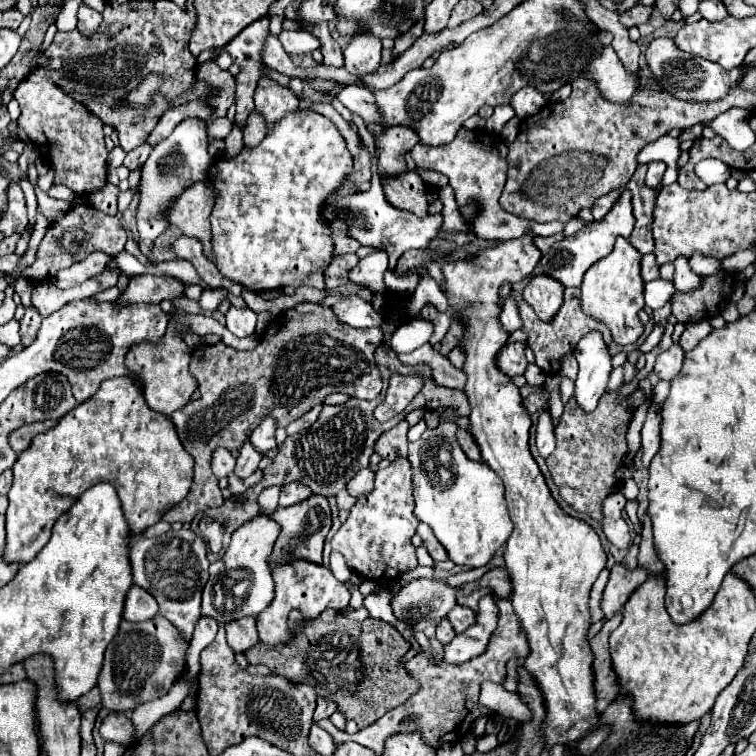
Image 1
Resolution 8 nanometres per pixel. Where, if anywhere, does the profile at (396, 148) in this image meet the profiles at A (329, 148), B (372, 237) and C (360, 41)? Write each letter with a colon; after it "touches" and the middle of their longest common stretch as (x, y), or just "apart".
A: apart
B: touches (377, 155)
C: apart

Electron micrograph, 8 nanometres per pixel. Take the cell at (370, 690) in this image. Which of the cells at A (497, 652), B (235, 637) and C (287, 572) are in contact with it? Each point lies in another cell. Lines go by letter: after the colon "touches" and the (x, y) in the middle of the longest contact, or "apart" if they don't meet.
A: touches (400, 704)
B: touches (251, 647)
C: touches (274, 647)

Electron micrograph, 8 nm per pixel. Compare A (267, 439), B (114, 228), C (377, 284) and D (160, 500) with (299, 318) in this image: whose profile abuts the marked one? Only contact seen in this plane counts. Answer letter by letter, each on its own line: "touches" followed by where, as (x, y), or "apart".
A: touches (261, 420)
B: apart
C: apart
D: touches (190, 457)

